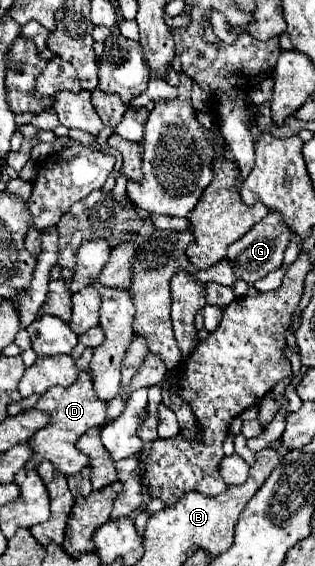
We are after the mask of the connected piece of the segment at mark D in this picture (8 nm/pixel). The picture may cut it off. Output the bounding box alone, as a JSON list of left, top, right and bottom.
[25,371,107,477]

